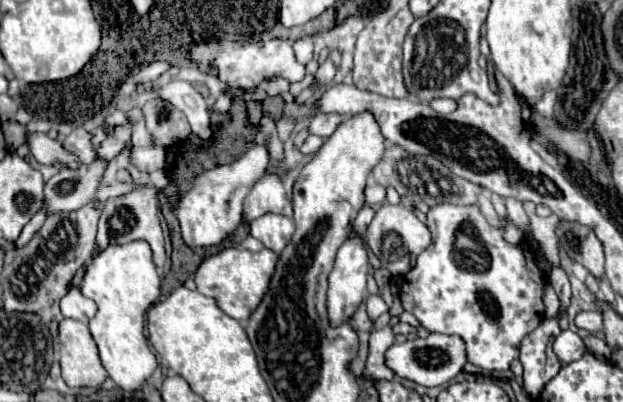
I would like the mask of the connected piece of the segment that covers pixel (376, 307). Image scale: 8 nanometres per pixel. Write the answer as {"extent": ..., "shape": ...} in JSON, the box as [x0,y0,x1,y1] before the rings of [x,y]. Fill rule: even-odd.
{"extent":[366,295,387,321],"shape":[[[371,295],[367,298],[366,310],[369,318],[374,321],[387,312],[387,304],[385,304],[384,300],[381,300],[381,296]]]}

